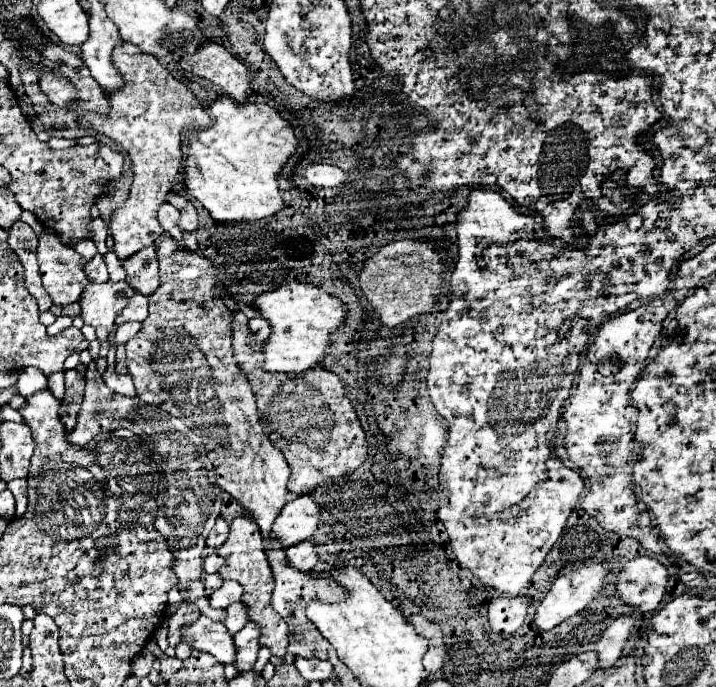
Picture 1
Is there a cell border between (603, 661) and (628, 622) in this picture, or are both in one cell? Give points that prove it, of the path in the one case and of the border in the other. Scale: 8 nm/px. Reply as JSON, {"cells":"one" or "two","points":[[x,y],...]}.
{"cells":"one","points":[[615,642]]}

